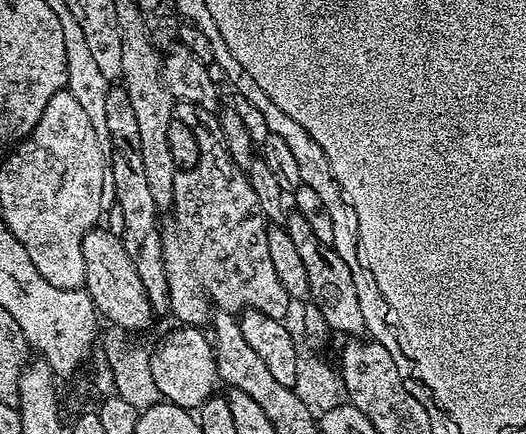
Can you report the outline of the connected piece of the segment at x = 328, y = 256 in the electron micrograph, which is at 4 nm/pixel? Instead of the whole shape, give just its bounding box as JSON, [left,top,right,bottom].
[285,212,366,336]

